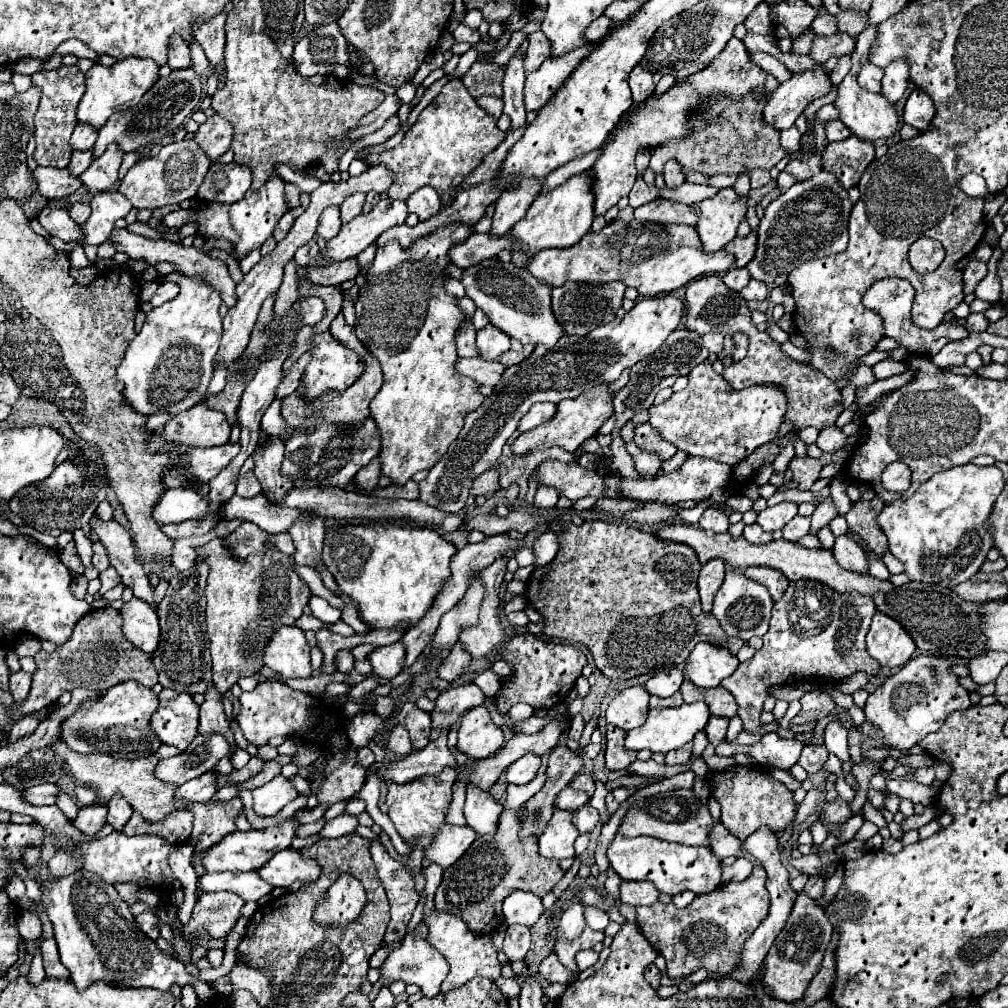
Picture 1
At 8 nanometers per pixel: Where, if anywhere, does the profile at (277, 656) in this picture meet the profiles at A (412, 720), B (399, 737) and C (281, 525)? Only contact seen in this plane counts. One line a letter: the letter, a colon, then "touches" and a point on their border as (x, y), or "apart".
A: apart
B: apart
C: apart

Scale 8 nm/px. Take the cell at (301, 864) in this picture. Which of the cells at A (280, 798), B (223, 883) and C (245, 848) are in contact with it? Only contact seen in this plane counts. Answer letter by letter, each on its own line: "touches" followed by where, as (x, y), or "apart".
A: apart
B: touches (264, 879)
C: touches (273, 855)

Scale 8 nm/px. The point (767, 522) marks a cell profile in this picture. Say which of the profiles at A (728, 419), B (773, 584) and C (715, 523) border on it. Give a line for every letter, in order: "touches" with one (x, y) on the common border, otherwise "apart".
A: apart
B: apart
C: apart

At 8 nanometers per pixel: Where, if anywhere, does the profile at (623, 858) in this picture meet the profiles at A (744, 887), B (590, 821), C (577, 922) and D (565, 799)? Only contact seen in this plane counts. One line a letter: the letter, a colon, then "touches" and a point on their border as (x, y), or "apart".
A: touches (710, 891)
B: apart
C: apart
D: apart

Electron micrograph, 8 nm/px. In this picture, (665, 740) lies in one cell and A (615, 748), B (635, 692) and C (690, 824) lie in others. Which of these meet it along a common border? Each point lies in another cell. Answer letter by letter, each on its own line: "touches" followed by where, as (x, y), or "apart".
A: touches (628, 747)
B: touches (642, 722)
C: apart

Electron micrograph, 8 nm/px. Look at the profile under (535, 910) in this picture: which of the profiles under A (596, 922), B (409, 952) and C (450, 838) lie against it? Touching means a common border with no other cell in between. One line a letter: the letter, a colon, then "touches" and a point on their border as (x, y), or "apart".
A: apart
B: apart
C: apart

